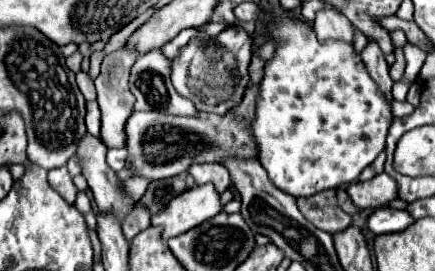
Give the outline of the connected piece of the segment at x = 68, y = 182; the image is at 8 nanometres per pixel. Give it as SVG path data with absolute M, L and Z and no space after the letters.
M61 167L61 169L53 169L53 171L49 171L49 181L53 183L55 189L61 191L61 195L63 195L65 199L69 199L69 203L75 203L75 197L77 197L77 193L79 193L79 189L75 187L73 177L69 175L67 167Z

